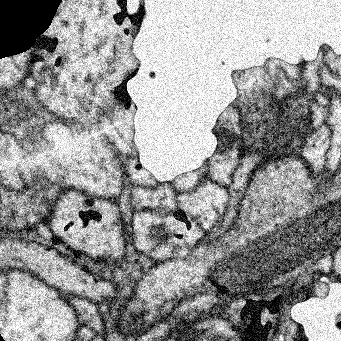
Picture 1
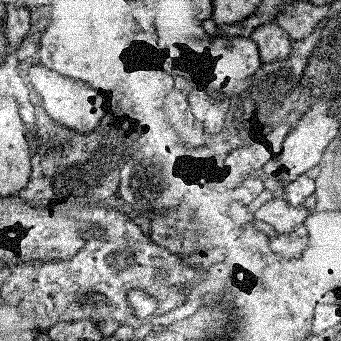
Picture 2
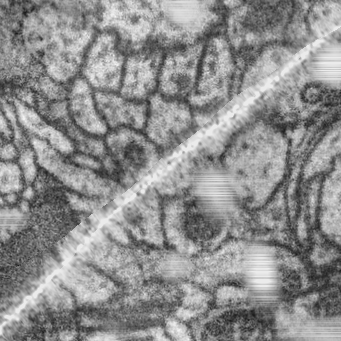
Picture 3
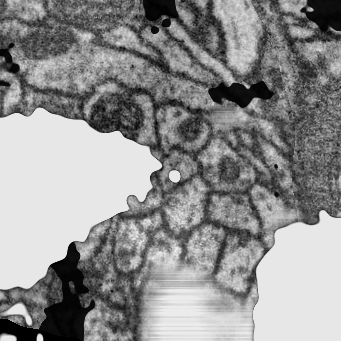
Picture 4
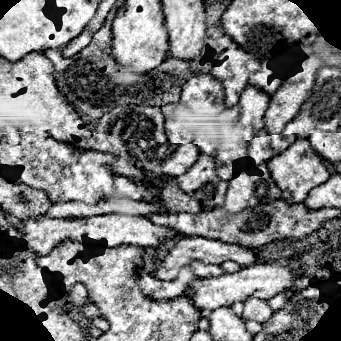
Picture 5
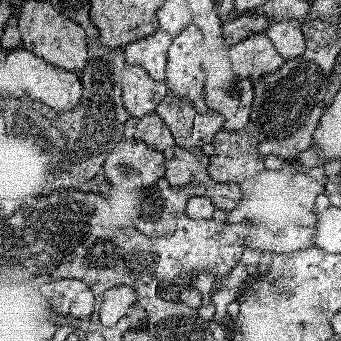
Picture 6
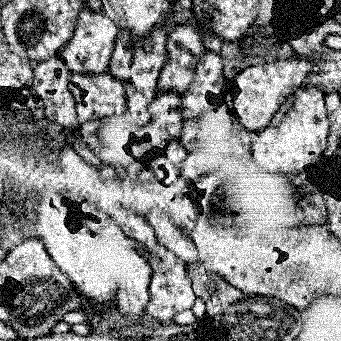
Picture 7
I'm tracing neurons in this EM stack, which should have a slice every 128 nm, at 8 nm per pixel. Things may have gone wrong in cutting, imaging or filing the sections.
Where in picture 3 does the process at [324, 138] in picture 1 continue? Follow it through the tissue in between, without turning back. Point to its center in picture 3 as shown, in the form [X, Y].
[88, 288]

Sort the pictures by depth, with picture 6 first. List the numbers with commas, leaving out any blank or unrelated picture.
6, 2, 5, 7, 4, 3, 1

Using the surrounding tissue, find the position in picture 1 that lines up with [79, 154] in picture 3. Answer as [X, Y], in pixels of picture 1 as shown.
[264, 96]

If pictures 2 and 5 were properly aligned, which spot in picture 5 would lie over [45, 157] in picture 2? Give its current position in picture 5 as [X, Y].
[89, 42]

